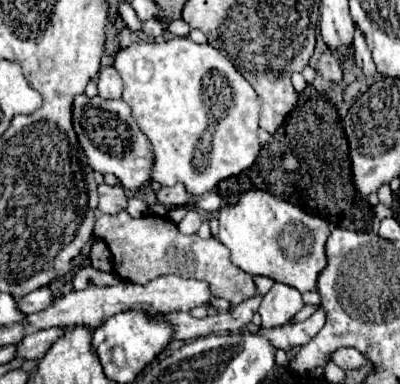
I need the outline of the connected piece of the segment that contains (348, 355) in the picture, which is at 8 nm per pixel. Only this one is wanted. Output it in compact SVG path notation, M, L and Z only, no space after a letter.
M338 348L336 352L332 352L330 360L334 364L338 364L340 368L362 368L366 364L362 352L354 350L354 348Z

